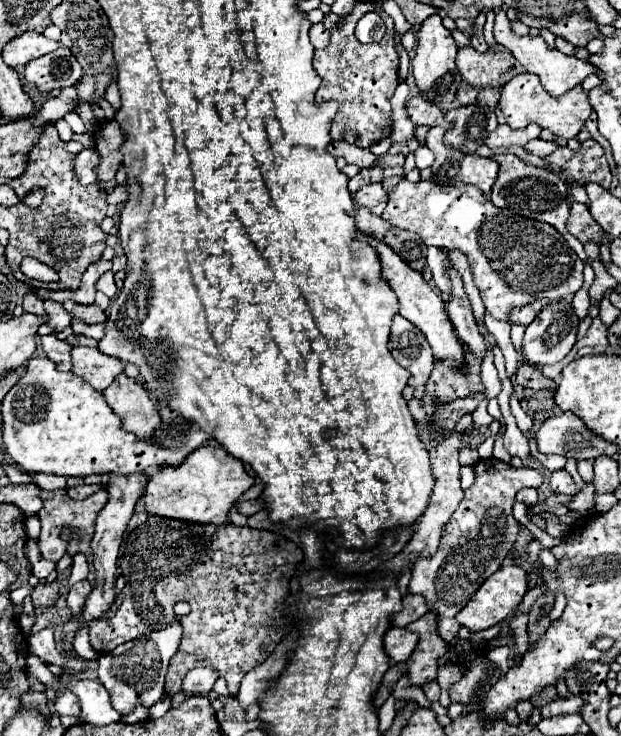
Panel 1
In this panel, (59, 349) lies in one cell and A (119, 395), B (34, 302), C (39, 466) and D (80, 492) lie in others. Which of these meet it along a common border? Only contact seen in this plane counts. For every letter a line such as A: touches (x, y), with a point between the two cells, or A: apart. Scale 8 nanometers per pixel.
A: apart
B: apart
C: touches (56, 365)
D: apart

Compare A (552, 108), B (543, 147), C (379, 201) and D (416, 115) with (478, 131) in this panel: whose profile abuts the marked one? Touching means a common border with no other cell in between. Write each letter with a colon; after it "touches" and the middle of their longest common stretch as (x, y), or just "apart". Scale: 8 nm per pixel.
A: touches (500, 95)
B: apart
C: apart
D: touches (447, 120)

